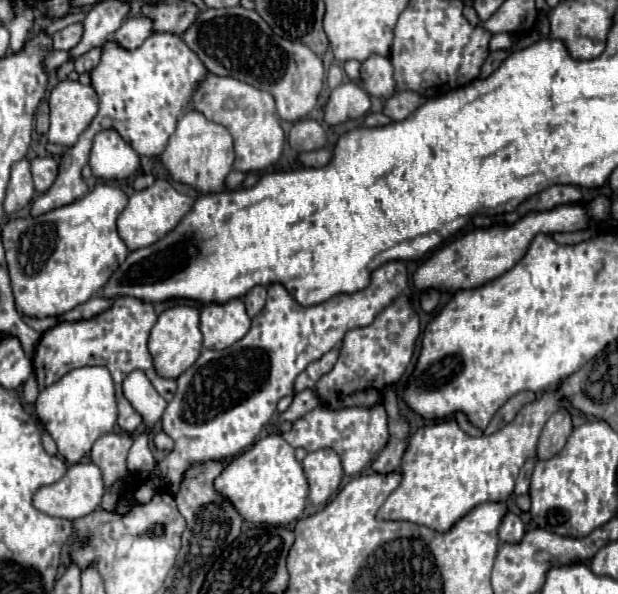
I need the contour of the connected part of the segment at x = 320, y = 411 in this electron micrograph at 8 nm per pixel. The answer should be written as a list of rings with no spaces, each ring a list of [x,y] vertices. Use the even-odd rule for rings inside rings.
[[[376,402],[372,408],[342,408],[342,410],[328,410],[324,406],[318,406],[310,412],[306,412],[302,418],[298,418],[292,424],[290,432],[280,432],[280,436],[294,448],[302,446],[308,452],[320,450],[320,448],[332,448],[340,460],[344,474],[356,476],[360,474],[386,446],[388,442],[388,414],[386,408],[380,402]]]

